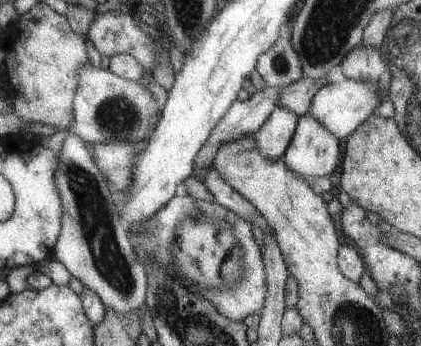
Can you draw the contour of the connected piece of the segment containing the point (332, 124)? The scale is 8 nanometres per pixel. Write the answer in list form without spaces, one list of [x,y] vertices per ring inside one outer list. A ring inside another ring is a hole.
[[[346,78],[343,82],[325,84],[315,94],[307,114],[316,117],[335,137],[345,139],[373,114],[383,100],[387,99],[388,91],[384,94],[379,82]]]

